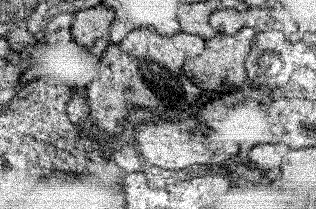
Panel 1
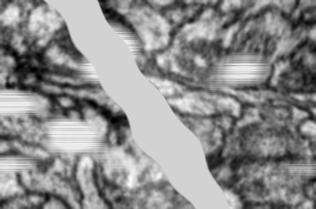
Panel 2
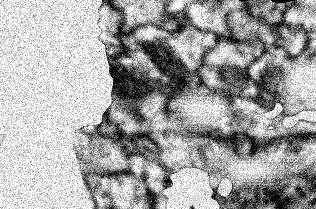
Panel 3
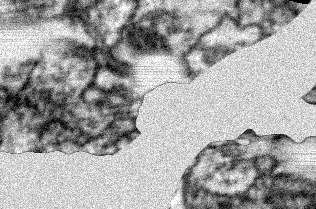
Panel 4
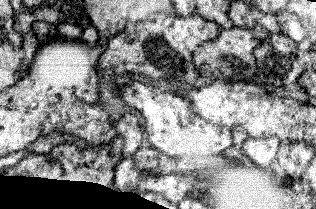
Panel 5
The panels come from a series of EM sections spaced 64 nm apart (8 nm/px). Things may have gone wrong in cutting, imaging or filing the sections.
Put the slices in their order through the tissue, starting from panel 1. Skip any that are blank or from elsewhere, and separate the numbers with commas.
1, 5, 3, 4, 2

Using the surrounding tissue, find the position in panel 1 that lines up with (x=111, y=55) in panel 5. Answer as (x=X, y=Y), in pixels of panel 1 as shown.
(x=102, y=78)

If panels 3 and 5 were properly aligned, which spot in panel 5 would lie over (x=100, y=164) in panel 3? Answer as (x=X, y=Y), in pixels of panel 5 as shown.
(x=82, y=132)

